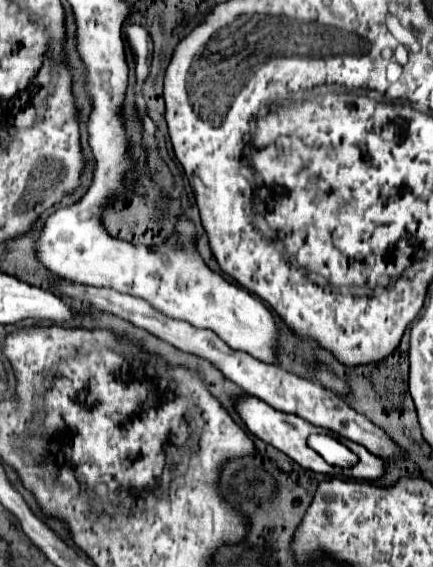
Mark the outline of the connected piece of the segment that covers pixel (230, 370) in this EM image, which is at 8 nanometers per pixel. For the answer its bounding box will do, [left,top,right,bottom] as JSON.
[57,281,401,457]

